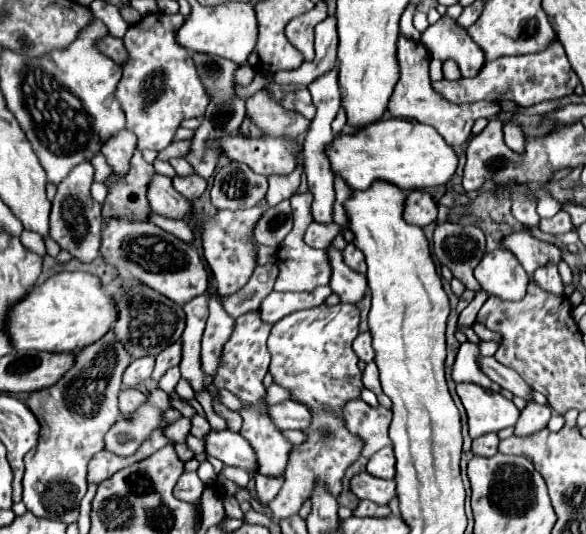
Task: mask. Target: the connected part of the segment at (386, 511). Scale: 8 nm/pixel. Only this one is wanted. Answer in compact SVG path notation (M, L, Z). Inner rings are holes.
M360 501L358 509L354 511L356 517L388 517L392 511L388 505L376 505L372 501Z

